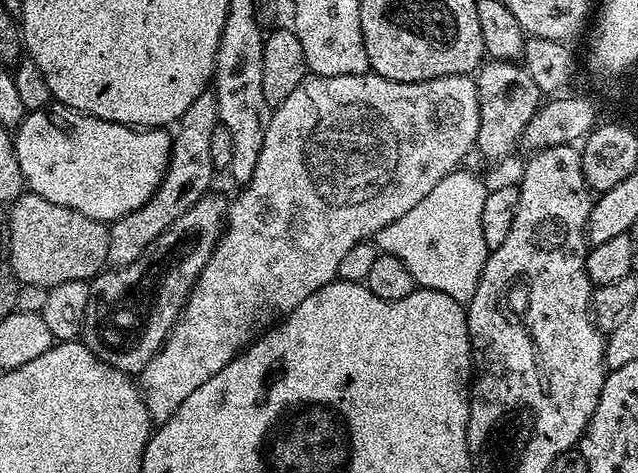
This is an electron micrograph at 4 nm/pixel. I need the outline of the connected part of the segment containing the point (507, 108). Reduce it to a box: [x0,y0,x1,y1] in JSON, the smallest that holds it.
[474,60,542,161]

